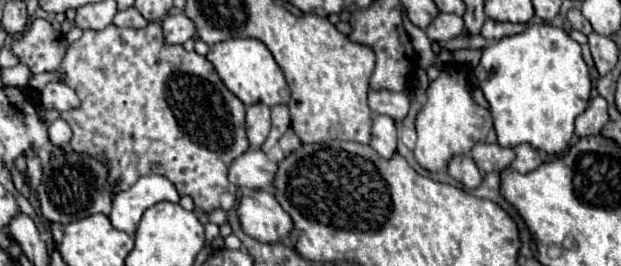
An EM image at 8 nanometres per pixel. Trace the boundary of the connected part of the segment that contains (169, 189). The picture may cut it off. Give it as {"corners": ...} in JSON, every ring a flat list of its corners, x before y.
{"corners":[[161,175,139,177,139,181,131,185,127,191,115,195,113,211,109,219,115,229,121,229,129,233,129,237,133,237,145,209,161,201,171,201,171,203,179,201,179,193,175,185]]}

